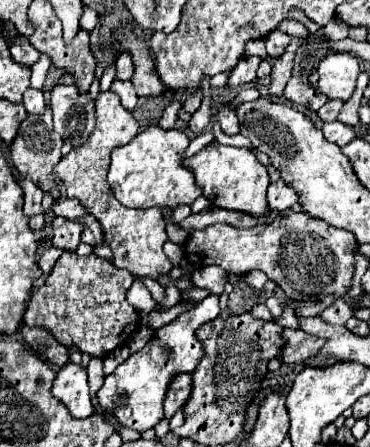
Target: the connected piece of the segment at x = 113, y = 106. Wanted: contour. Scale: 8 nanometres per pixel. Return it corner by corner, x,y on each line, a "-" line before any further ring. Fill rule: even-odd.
101,92
95,106
97,126
91,134
91,140
87,140
83,148
73,148
67,156
63,156
61,162
55,166
55,176
59,178
59,182
63,182
67,198
77,198
81,206
99,220
103,228
103,240
113,252
113,266
129,270
135,278
157,280
159,276
167,276
173,268
171,260
163,252
163,244
167,242
167,222
163,218
161,208
125,208
115,200
113,190
107,184
111,152
123,144
129,144
139,134
139,124
135,122
133,114
121,106
119,96
115,92

